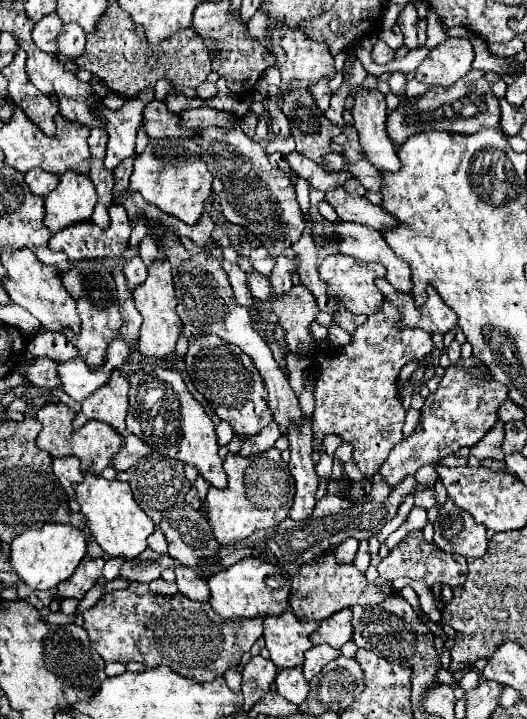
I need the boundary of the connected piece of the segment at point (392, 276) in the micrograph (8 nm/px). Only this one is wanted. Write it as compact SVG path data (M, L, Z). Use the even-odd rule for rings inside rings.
M316 222L312 226L312 238L314 238L314 244L316 244L320 256L328 256L328 254L350 254L352 258L356 258L360 262L378 262L378 264L382 264L388 270L386 280L398 292L412 292L412 278L410 278L410 266L408 266L408 262L400 260L392 252L392 248L386 244L384 236L378 230L374 230L370 226L362 226L362 224Z

